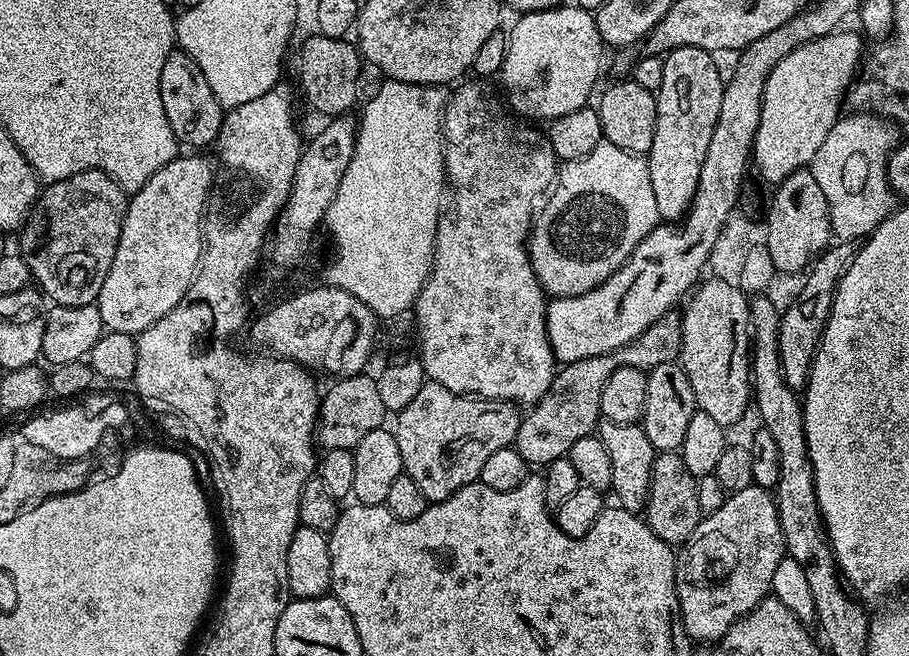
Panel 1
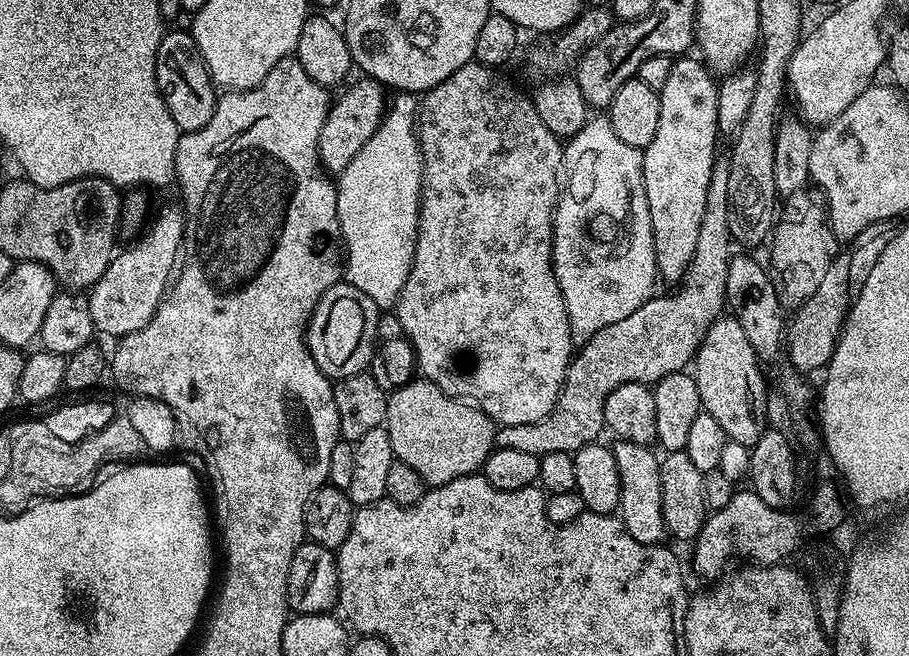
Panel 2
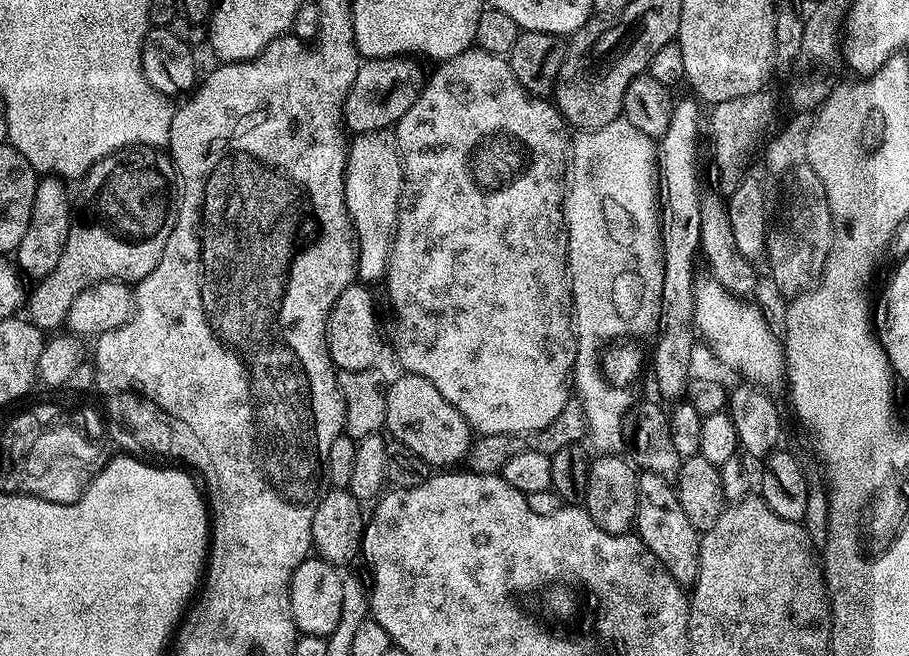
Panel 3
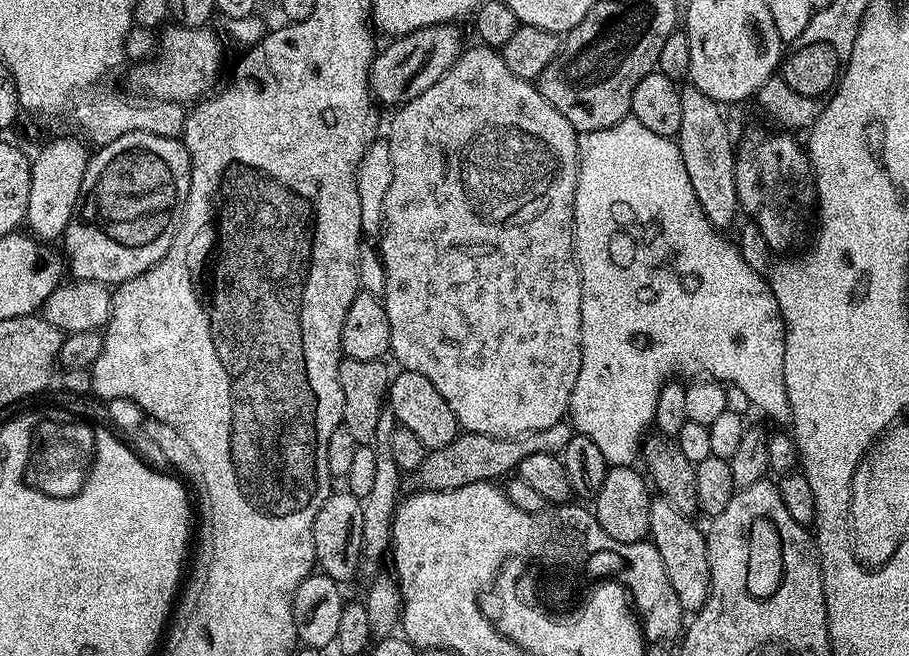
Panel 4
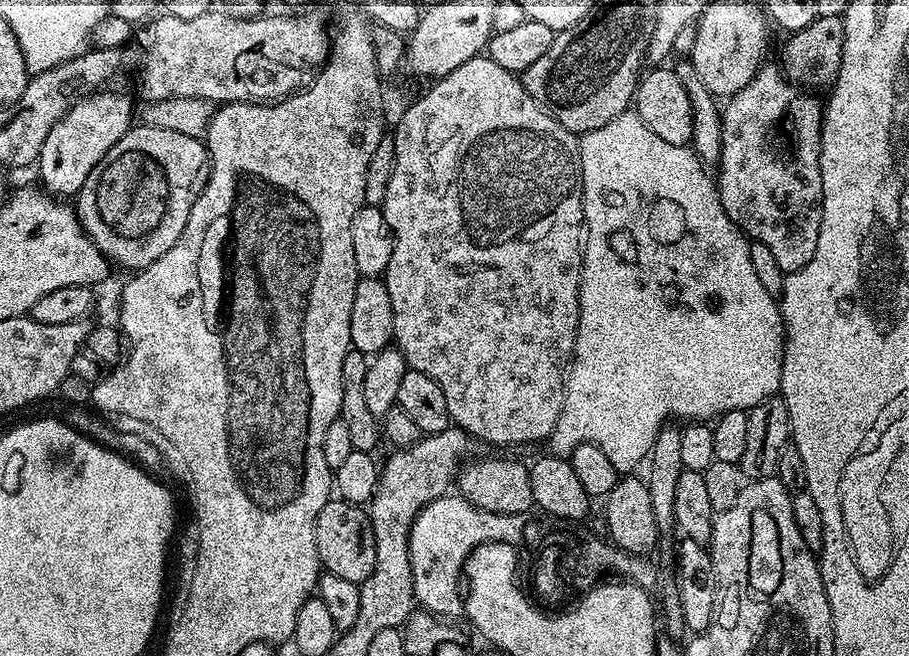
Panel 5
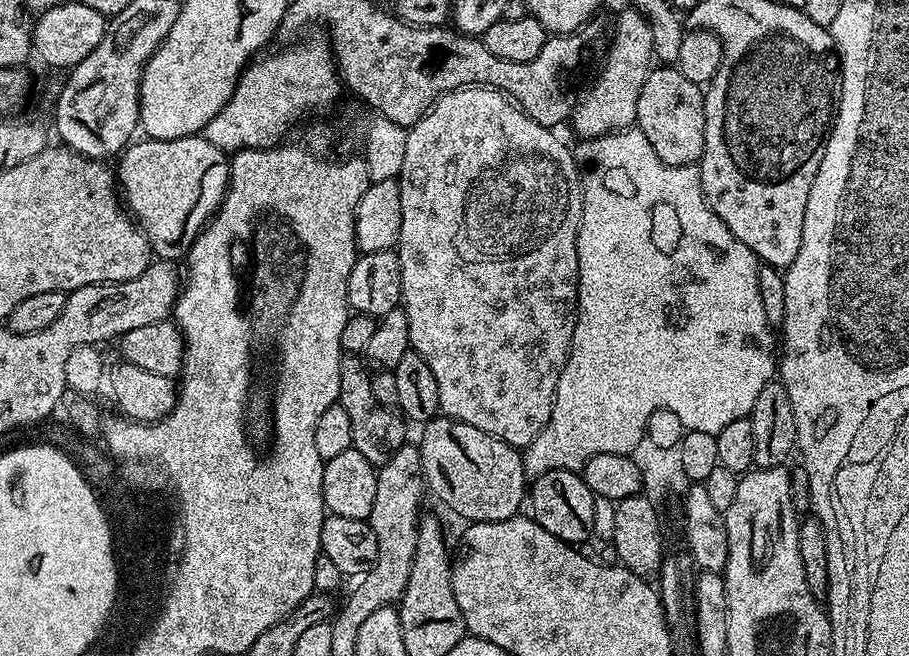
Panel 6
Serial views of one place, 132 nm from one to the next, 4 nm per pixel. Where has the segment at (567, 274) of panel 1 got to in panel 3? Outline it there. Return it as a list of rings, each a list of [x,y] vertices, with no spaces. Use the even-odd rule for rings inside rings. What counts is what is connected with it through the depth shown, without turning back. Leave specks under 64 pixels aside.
[[[623,118],[615,120],[614,122],[610,122],[606,126],[602,126],[601,128],[589,128],[587,130],[580,130],[575,133],[574,139],[571,141],[570,144],[570,179],[567,181],[566,184],[566,191],[564,194],[564,231],[568,234],[568,285],[572,288],[572,329],[576,332],[576,365],[574,366],[574,370],[572,371],[572,382],[574,385],[574,392],[578,395],[578,402],[584,407],[584,416],[588,419],[588,430],[587,435],[590,437],[592,436],[592,444],[599,450],[601,453],[604,454],[612,454],[617,451],[616,444],[618,446],[624,444],[624,431],[622,430],[622,422],[624,421],[624,415],[628,412],[628,409],[632,407],[634,400],[633,397],[628,397],[630,394],[628,388],[614,388],[611,384],[608,383],[607,380],[602,378],[602,369],[600,367],[600,357],[602,355],[602,349],[607,345],[609,342],[615,341],[617,338],[624,338],[627,337],[629,334],[632,334],[632,331],[635,328],[644,328],[647,326],[651,320],[659,321],[662,316],[662,305],[664,303],[664,281],[662,280],[662,274],[664,273],[664,261],[662,259],[662,249],[660,246],[660,240],[662,237],[662,221],[660,219],[660,214],[658,211],[658,148],[657,145],[654,143],[653,137],[651,136],[644,136],[642,134],[642,130],[638,130],[636,126],[630,126],[630,122]]]

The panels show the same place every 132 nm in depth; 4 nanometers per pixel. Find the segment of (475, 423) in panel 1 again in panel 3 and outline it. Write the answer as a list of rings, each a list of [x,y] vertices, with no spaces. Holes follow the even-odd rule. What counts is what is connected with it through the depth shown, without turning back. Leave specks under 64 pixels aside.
[[[400,374],[396,381],[388,384],[384,428],[395,443],[412,450],[414,455],[436,470],[448,470],[459,465],[456,463],[467,457],[474,439],[464,415],[438,394],[434,382],[426,382],[426,378],[411,374]]]

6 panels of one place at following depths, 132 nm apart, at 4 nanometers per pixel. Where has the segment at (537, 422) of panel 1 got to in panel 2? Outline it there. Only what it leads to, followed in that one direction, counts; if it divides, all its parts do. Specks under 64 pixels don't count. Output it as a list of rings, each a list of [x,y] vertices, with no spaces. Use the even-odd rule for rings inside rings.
[[[717,159],[713,163],[710,186],[704,190],[702,226],[696,228],[696,239],[698,246],[694,246],[694,258],[688,272],[682,278],[682,286],[669,291],[672,292],[669,296],[653,295],[651,300],[638,306],[634,314],[618,322],[610,322],[610,326],[598,330],[589,340],[583,341],[568,366],[568,376],[564,380],[564,386],[560,390],[556,405],[552,408],[552,413],[539,420],[537,424],[501,427],[496,434],[496,448],[522,450],[525,454],[534,454],[538,457],[559,452],[574,454],[582,446],[595,444],[601,439],[600,431],[603,433],[606,428],[604,403],[615,388],[630,382],[652,386],[666,374],[685,371],[693,363],[696,352],[704,341],[704,335],[708,333],[712,323],[720,319],[728,298],[726,278],[734,259],[734,241],[730,230],[730,170],[727,159]]]

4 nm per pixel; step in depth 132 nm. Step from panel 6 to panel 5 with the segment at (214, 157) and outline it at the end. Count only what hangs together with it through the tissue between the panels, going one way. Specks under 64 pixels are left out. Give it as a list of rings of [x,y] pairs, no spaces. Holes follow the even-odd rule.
[[[147,122],[141,124],[141,128],[129,128],[122,139],[110,146],[106,158],[94,166],[74,200],[76,217],[84,227],[84,234],[115,263],[117,260],[122,267],[132,268],[128,270],[149,268],[178,242],[178,234],[186,230],[186,218],[190,218],[190,210],[208,181],[208,145],[201,137],[162,130]]]

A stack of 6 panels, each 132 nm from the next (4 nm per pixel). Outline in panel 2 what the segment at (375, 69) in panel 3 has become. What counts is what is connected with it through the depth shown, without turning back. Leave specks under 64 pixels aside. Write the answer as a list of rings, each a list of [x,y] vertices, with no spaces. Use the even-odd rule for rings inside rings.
[[[360,78],[357,84],[349,83],[340,97],[331,101],[328,117],[322,126],[322,134],[318,138],[318,154],[320,166],[329,174],[341,174],[350,166],[354,154],[370,142],[370,138],[380,128],[386,111],[386,89],[383,84],[371,78]]]

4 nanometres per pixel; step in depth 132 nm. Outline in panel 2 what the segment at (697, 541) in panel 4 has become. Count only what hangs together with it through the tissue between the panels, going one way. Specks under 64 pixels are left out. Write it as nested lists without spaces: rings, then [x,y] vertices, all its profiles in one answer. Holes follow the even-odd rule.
[[[617,439],[615,443],[611,445],[611,450],[618,462],[620,521],[626,526],[630,538],[634,538],[640,544],[664,544],[668,536],[668,527],[664,525],[662,514],[661,457],[655,456],[649,445],[639,444],[633,440]]]

